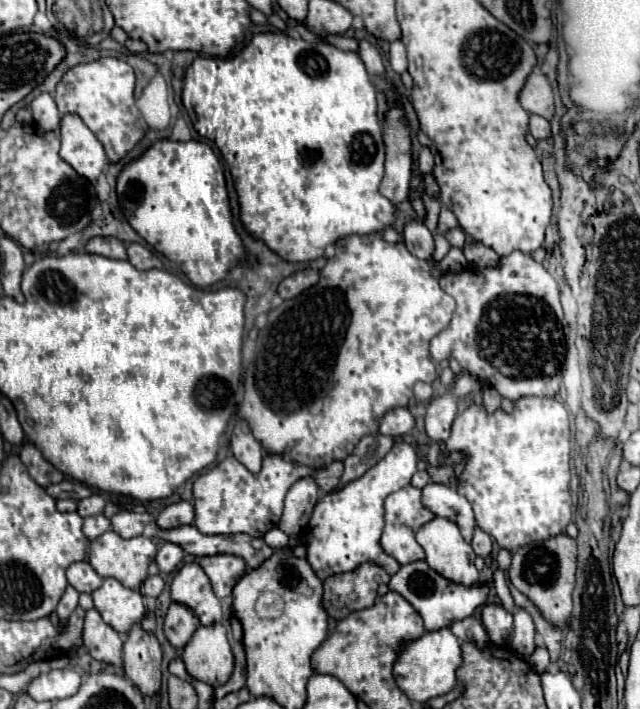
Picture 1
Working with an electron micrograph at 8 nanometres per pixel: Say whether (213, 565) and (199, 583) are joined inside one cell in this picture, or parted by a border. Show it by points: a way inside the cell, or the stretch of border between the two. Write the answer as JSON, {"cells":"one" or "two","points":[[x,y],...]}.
{"cells":"two","points":[[195,559],[199,563],[199,566],[203,568],[205,574],[207,574],[207,576],[209,577],[213,592],[223,601]]}

